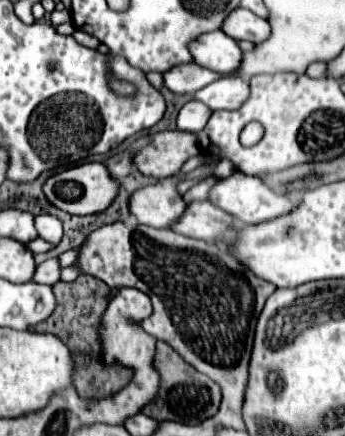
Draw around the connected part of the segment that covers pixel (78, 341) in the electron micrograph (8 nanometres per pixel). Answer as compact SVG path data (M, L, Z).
M81 275L73 283L63 283L63 281L55 283L53 293L57 297L57 309L47 321L35 325L33 331L57 335L73 351L73 357L79 361L75 389L81 397L105 399L119 393L131 381L133 369L123 367L119 363L113 363L113 365L103 363L103 355L101 355L103 345L99 337L99 327L101 327L101 317L105 313L105 307L109 303L109 285L105 285L101 279L95 279L91 275Z

